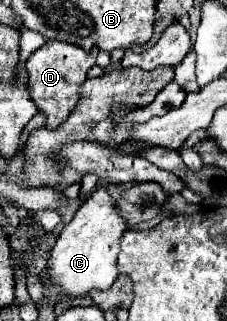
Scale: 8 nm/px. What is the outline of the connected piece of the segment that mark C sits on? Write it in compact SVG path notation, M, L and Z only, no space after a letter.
M98 187L92 195L80 205L74 219L64 225L58 235L56 245L50 251L50 267L52 277L50 295L56 303L62 297L88 297L90 289L108 289L116 277L116 257L120 251L120 237L128 229L126 219L118 213L116 201L108 193L108 187Z

